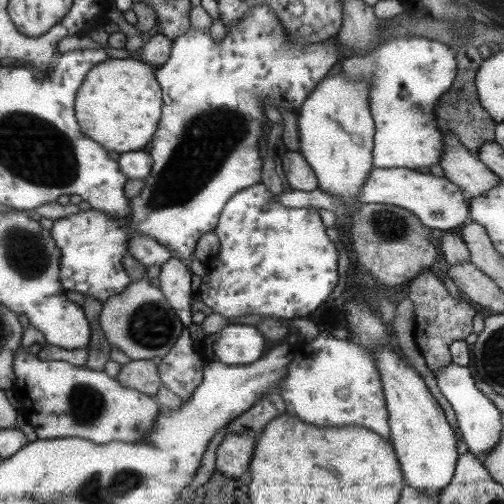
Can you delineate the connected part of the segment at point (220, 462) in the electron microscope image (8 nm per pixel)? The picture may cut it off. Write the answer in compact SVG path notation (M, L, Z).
M228 434L218 446L214 470L224 474L226 478L240 478L250 468L252 452L254 452L254 436L244 434Z

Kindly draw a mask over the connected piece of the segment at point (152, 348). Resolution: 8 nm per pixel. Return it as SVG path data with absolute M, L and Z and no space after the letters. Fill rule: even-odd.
M147 276L132 280L128 288L106 301L99 316L99 324L110 345L124 352L132 361L151 360L154 357L162 359L184 330L162 290L153 286Z

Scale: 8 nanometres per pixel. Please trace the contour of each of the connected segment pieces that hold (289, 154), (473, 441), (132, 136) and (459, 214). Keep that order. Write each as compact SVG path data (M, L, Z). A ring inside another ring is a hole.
M287 151L281 157L282 170L292 190L312 191L319 187L315 170L300 152Z
M450 363L442 370L434 370L434 376L438 381L438 388L452 405L457 416L458 429L462 432L464 442L468 445L469 452L476 459L483 461L489 453L492 453L494 446L500 441L502 430L502 413L490 398L486 397L479 390L468 367L458 366Z
M133 57L109 58L96 66L84 80L80 94L76 94L76 118L80 118L84 134L92 134L100 146L108 146L114 152L142 150L160 122L162 90L158 84L150 65Z
M373 168L368 180L358 193L360 204L387 204L404 207L416 214L424 225L436 230L450 230L460 226L468 218L470 205L467 196L445 176L422 174L410 169Z

